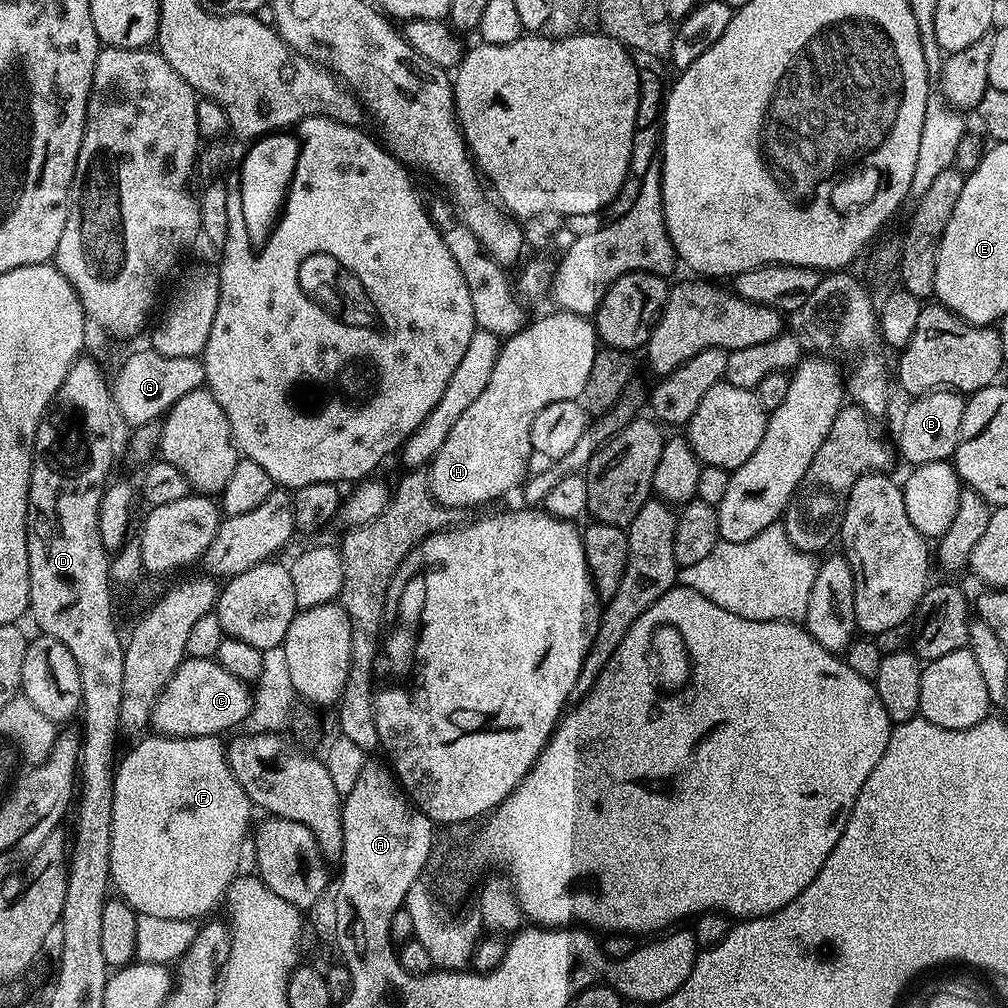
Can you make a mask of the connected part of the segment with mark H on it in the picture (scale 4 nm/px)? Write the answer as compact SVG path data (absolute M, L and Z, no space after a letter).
M529 322L518 334L501 343L486 390L482 390L466 414L454 422L446 434L446 442L442 442L442 450L438 450L430 462L428 485L437 504L465 510L496 500L511 488L519 489L530 472L528 459L534 456L530 446L530 422L534 422L534 414L550 406L550 402L579 400L586 386L586 370L580 374L562 374L568 370L548 368L548 372L542 374L538 346L532 344L534 334L536 330L530 330Z

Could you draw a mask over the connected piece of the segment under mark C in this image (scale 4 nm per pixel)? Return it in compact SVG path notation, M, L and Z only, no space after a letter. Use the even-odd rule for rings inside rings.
M185 658L178 670L166 682L162 694L152 711L151 727L161 736L220 736L224 732L231 733L245 723L252 712L253 693L249 685L239 680L230 670L222 670L222 666L215 659Z

